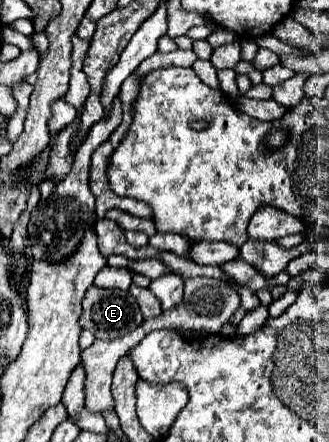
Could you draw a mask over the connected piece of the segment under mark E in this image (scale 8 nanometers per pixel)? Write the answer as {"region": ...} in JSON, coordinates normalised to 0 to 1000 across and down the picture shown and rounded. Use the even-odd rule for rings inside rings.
{"region":[[[280,647],[249,679],[249,742],[298,742],[298,765],[310,769],[347,769],[359,760],[377,760],[432,729],[438,719],[395,661]]]}

